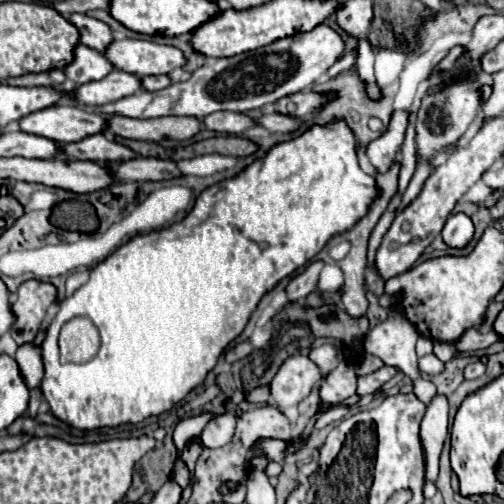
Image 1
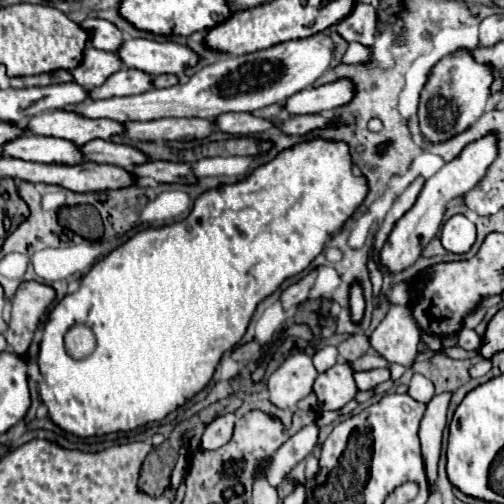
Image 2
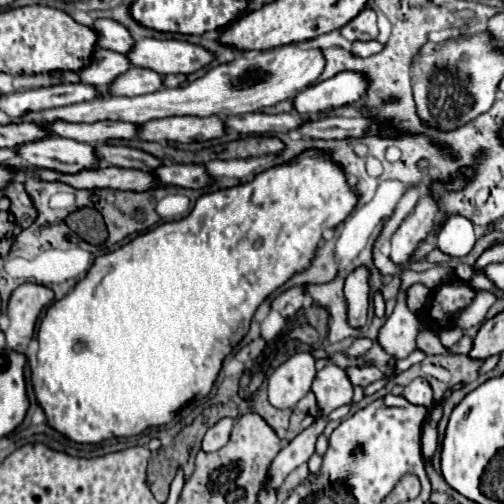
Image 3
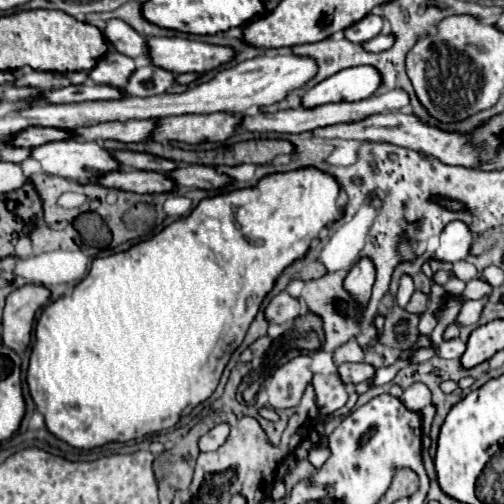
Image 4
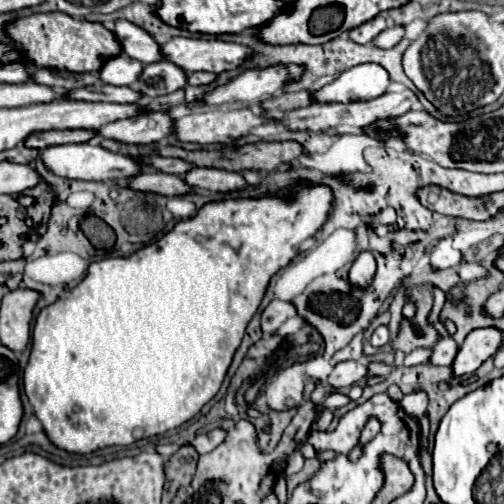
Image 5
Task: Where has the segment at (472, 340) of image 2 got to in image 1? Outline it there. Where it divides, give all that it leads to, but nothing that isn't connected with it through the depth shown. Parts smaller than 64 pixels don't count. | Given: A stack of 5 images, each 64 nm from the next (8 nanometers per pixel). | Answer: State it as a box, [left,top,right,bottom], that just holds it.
[456,330,500,352]

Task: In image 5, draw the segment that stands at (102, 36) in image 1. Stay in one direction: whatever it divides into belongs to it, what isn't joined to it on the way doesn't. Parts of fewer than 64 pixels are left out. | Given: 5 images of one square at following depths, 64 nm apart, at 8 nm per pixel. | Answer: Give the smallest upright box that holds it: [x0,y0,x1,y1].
[112,20,162,64]

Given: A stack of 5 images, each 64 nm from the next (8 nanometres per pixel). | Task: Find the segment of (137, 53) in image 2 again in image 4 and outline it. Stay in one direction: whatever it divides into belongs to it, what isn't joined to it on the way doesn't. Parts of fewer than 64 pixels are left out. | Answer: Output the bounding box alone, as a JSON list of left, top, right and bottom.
[148,38,234,74]

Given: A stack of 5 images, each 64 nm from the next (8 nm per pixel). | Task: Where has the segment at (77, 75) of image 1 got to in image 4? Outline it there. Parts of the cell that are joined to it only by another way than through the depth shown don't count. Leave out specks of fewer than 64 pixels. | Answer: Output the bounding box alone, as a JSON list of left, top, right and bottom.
[88,50,136,86]

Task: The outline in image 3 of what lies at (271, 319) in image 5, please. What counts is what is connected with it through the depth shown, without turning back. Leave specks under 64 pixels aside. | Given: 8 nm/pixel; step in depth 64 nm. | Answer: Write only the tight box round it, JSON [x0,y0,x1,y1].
[272,286,306,318]

